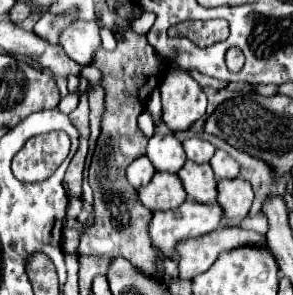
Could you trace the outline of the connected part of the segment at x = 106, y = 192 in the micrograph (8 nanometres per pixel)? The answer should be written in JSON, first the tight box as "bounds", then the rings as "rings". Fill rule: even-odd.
{"bounds":[77,26,167,276],"rings":[[[131,26],[113,30],[121,32],[123,36],[117,42],[117,48],[113,52],[99,48],[95,52],[95,62],[91,62],[91,66],[101,70],[103,74],[101,86],[105,90],[105,112],[101,116],[101,134],[97,138],[97,146],[89,164],[89,186],[93,188],[93,206],[97,212],[97,220],[95,226],[91,226],[81,236],[77,254],[91,254],[99,258],[121,256],[127,258],[141,272],[161,276],[155,272],[157,252],[153,250],[149,240],[149,222],[153,212],[149,208],[143,208],[137,190],[127,182],[125,170],[135,158],[145,154],[147,138],[139,130],[137,118],[145,110],[151,92],[161,84],[163,74],[167,74],[167,68],[159,64],[159,58],[155,56],[151,44],[147,44],[145,34],[137,34]]]}

